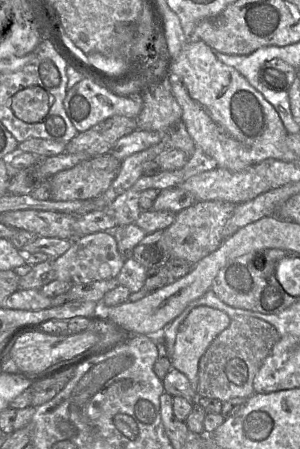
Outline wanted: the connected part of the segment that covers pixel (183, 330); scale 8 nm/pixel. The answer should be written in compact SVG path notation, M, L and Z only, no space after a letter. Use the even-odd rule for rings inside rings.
M201 305L195 307L179 326L172 367L186 375L196 392L200 358L230 322L231 318L225 312Z

